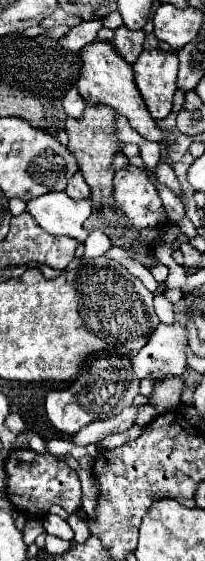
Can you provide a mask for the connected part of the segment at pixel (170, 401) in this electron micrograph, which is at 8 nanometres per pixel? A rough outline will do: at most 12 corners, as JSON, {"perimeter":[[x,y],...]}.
{"perimeter":[[182,377],[166,379],[154,389],[154,407],[172,411],[180,405]]}

